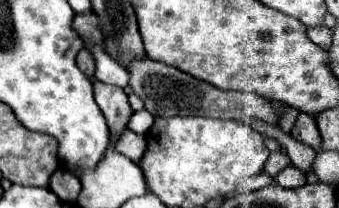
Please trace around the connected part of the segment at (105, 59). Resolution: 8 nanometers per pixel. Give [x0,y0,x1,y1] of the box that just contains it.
[86,45,128,87]

